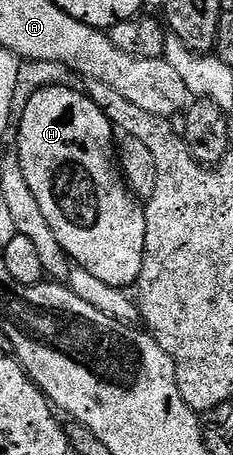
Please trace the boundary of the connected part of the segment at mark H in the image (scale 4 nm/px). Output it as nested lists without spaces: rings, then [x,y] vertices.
[[[54,84],[51,88],[42,88],[39,92],[34,92],[30,96],[30,101],[26,104],[26,109],[22,112],[22,121],[18,124],[18,143],[16,149],[19,152],[20,166],[23,167],[24,178],[27,179],[28,187],[35,195],[36,202],[43,212],[44,218],[47,219],[49,226],[55,232],[56,238],[67,257],[77,267],[86,268],[87,272],[94,274],[100,281],[106,282],[108,286],[121,290],[129,289],[137,285],[138,275],[144,262],[144,246],[146,245],[146,209],[140,203],[137,196],[126,186],[125,180],[122,179],[122,173],[116,163],[116,129],[110,123],[104,110],[96,106],[96,102],[90,100],[85,91],[77,92],[74,88],[65,88],[62,84]]]

